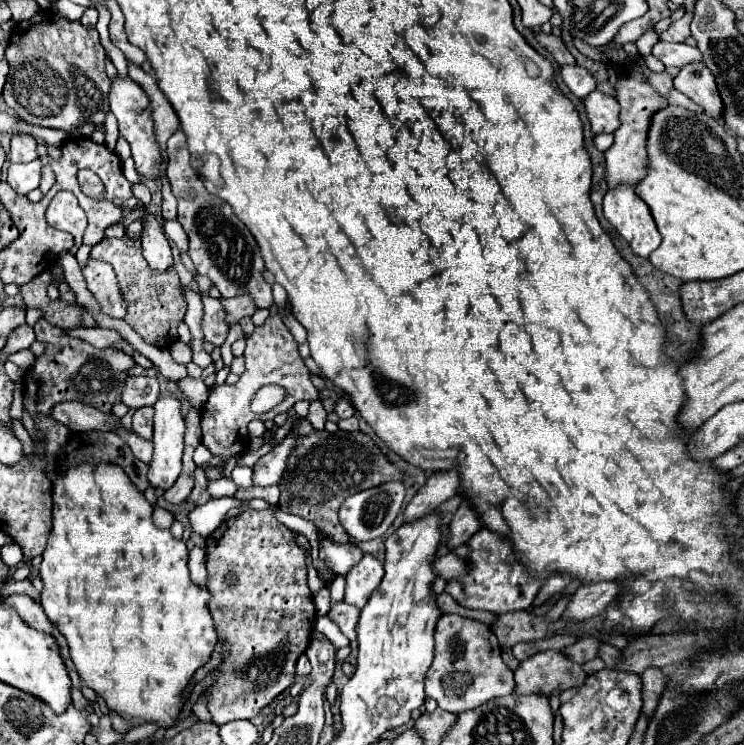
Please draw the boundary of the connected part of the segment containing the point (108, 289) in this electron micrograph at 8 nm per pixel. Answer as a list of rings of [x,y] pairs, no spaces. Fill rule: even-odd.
[[[89,258],[89,262],[81,268],[83,278],[87,282],[89,292],[95,296],[103,314],[111,318],[125,318],[127,302],[119,290],[119,282],[115,278],[113,268],[107,262]]]

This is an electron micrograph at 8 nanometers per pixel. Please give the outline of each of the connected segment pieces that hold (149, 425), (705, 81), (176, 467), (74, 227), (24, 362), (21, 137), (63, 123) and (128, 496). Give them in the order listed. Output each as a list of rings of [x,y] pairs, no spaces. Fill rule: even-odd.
[[[149,406],[139,408],[133,416],[133,428],[131,430],[141,438],[151,440],[151,434],[153,434],[153,408],[149,408]]]
[[[703,62],[683,66],[675,76],[675,88],[699,104],[707,116],[721,120],[723,100],[717,92],[713,74],[703,66]]]
[[[163,396],[155,404],[153,460],[149,464],[149,482],[153,488],[169,490],[181,474],[185,422],[181,414],[181,398]]]
[[[59,192],[51,200],[47,210],[47,222],[53,228],[73,234],[75,248],[82,245],[83,232],[87,228],[87,216],[83,214],[83,209],[77,204],[77,198],[71,192]]]
[[[27,348],[27,350],[19,350],[19,352],[15,352],[15,354],[9,354],[7,360],[13,362],[13,364],[17,364],[17,366],[23,368],[23,370],[29,370],[29,368],[31,368],[31,362],[35,362],[35,356],[33,356],[33,352]]]
[[[13,134],[9,160],[11,162],[31,162],[35,158],[39,158],[37,156],[37,142],[35,142],[35,138],[27,136],[27,134]]]
[[[51,10],[43,14],[35,14],[29,20],[17,22],[9,46],[5,50],[5,58],[9,62],[9,74],[3,90],[3,98],[15,114],[33,126],[43,128],[57,128],[71,132],[79,124],[103,124],[105,114],[109,112],[109,76],[105,74],[105,50],[99,44],[99,34],[95,28],[83,28],[81,22],[71,22],[53,14]]]
[[[79,466],[57,474],[53,482],[53,530],[39,566],[43,592],[41,606],[55,628],[65,636],[71,660],[81,682],[93,688],[131,726],[157,724],[171,728],[183,710],[183,692],[197,668],[205,666],[217,642],[205,586],[191,582],[187,560],[189,550],[183,540],[175,540],[169,530],[159,530],[151,520],[153,506],[131,486],[119,466]]]

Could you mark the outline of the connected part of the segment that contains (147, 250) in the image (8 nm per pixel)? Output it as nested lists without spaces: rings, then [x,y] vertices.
[[[145,214],[143,218],[141,248],[143,248],[143,258],[147,260],[149,268],[153,268],[155,272],[165,272],[173,266],[171,246],[163,234],[163,228],[151,214]]]

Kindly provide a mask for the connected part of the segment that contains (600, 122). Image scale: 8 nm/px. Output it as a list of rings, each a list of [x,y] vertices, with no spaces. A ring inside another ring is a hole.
[[[599,90],[589,94],[585,100],[587,118],[591,122],[591,130],[595,134],[613,134],[621,122],[619,122],[619,102]]]

